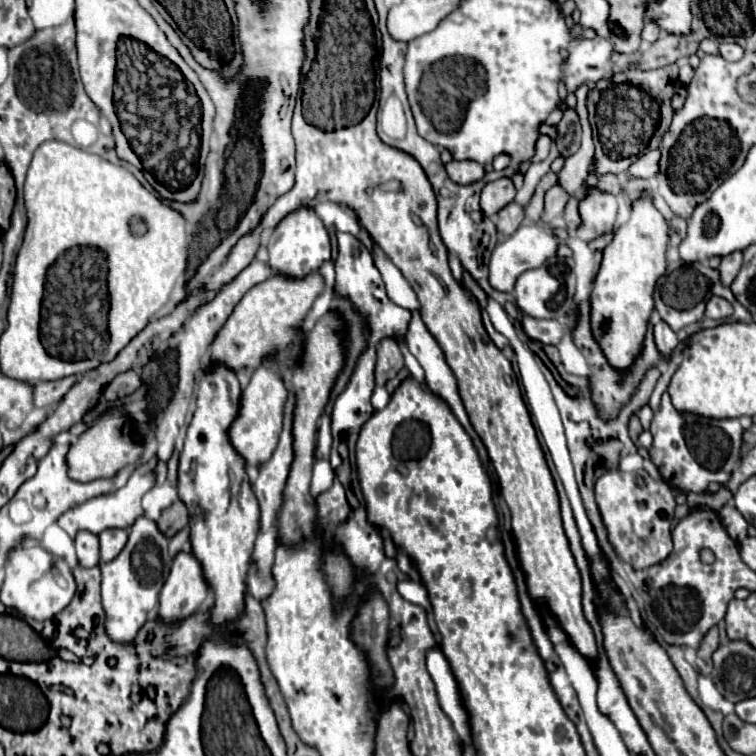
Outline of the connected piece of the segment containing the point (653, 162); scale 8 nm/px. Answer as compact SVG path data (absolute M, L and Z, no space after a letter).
M651 149L645 155L641 155L641 159L637 159L635 165L631 165L631 173L635 177L649 179L659 171L659 159L661 159L661 151L659 149Z

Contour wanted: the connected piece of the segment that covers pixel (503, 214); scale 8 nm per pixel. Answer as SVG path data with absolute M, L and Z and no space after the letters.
M509 203L505 205L499 213L497 213L497 233L501 237L509 237L517 231L517 227L523 223L523 207L517 203Z

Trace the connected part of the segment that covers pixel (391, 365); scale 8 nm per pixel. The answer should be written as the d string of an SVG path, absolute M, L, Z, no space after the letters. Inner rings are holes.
M383 339L377 347L377 367L375 367L375 383L385 385L393 379L399 369L403 369L403 357L395 339Z

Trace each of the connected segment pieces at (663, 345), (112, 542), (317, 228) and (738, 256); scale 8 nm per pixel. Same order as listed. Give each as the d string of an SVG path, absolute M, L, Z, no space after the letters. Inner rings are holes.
M657 321L653 327L653 337L655 337L655 345L661 357L669 357L673 353L673 349L679 345L677 335L671 331L671 327L667 327L667 323Z
M107 529L99 535L101 539L101 561L111 561L119 551L123 549L123 543L127 543L127 531L125 529Z
M299 209L287 215L273 229L267 249L269 249L269 267L287 279L305 279L309 273L317 271L321 263L325 263L331 257L329 233L325 225L309 209Z
M735 251L731 255L725 255L721 259L721 265L719 265L719 277L721 277L721 283L725 287L729 287L735 279L735 275L739 273L739 267L741 267L741 261L743 261L743 253L741 251Z

